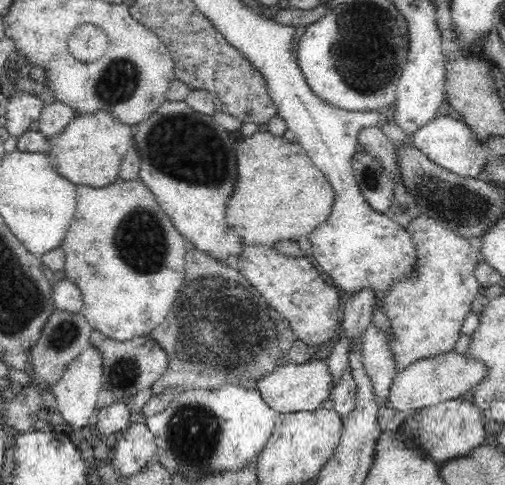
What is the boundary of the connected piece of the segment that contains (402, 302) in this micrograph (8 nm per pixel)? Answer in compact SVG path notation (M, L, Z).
M426 215L416 217L407 226L414 248L417 252L417 273L413 277L402 279L392 285L383 298L384 314L388 316L394 336L386 336L390 352L394 355L398 371L414 364L422 358L428 358L440 353L452 351L454 344L460 338L462 320L470 313L470 304L476 298L480 285L474 277L476 265L481 260L481 251L470 245L470 239L448 230Z

